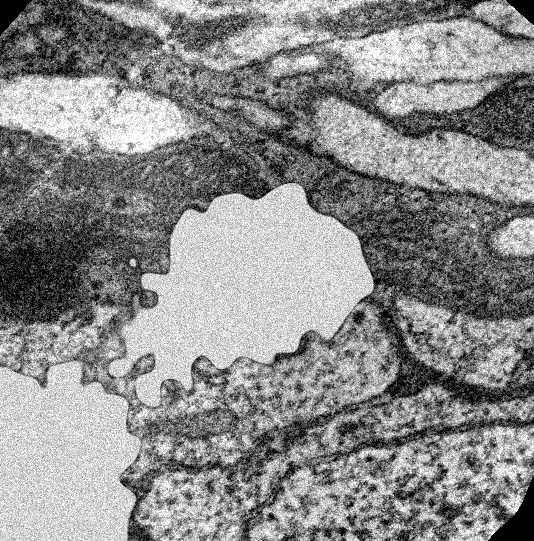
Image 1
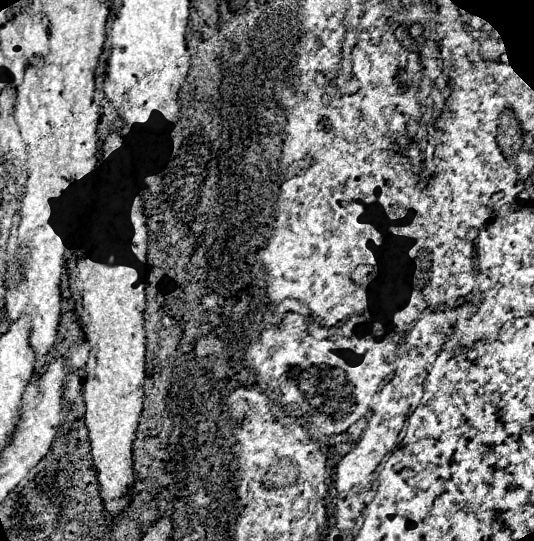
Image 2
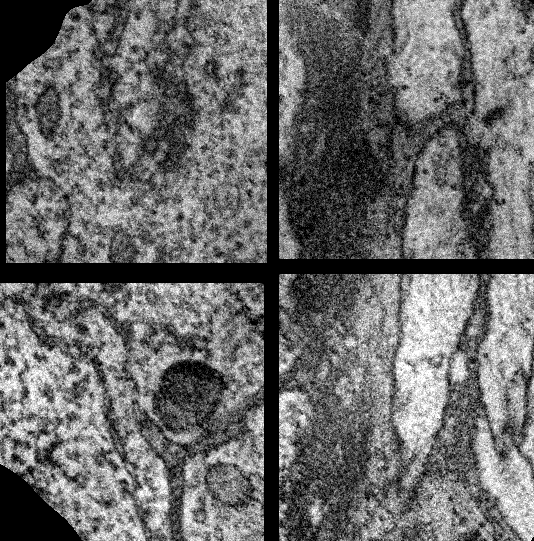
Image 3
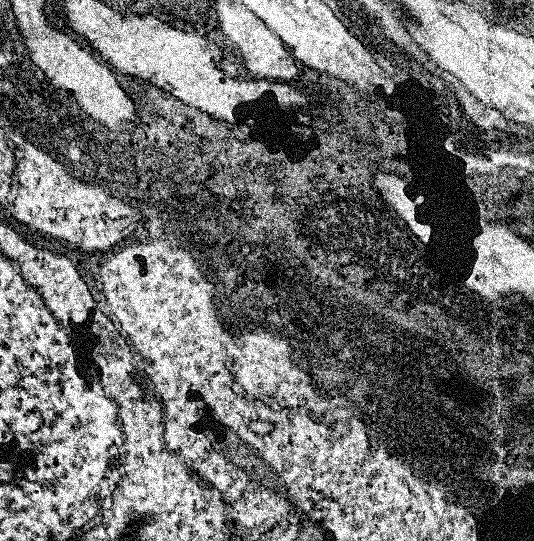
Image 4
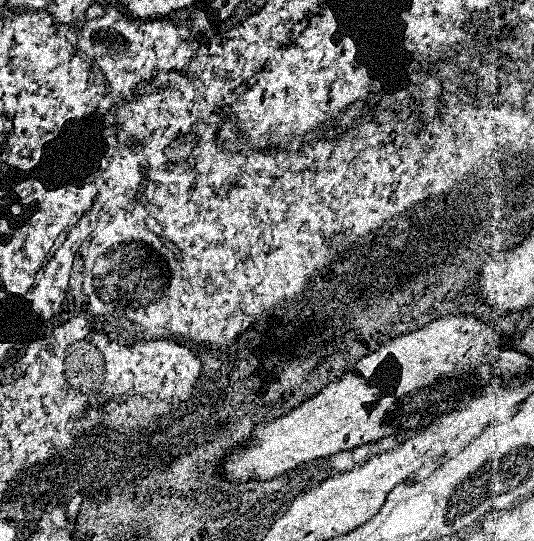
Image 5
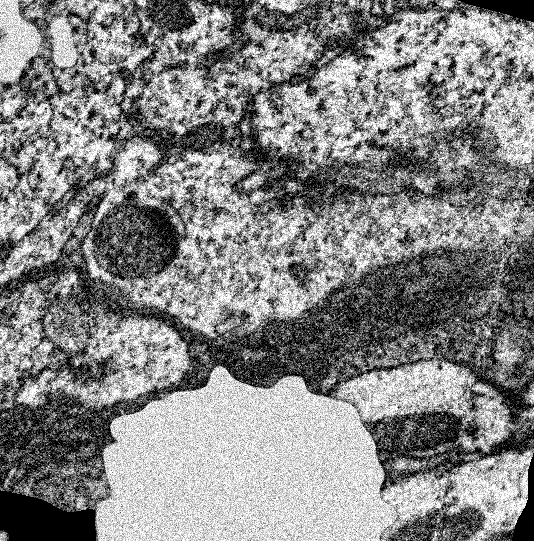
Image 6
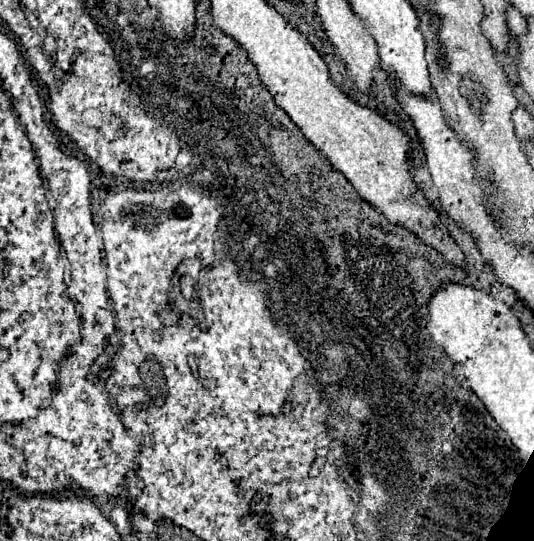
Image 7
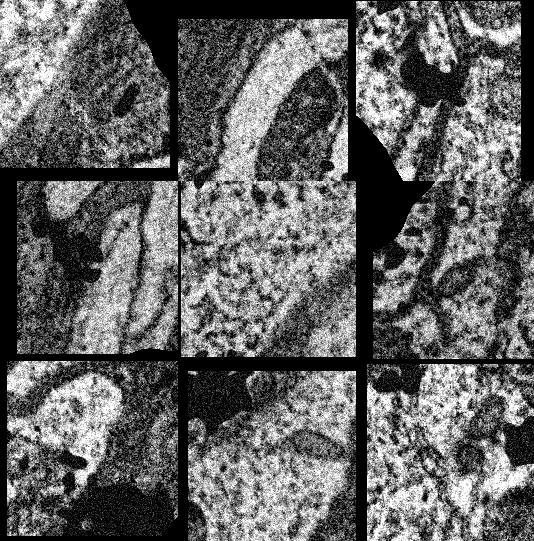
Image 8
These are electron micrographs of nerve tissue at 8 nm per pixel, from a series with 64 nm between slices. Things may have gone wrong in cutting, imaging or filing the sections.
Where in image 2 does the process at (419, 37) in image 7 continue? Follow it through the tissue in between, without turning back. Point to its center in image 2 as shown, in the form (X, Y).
(14, 360)

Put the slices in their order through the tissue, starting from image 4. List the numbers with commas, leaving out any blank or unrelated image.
4, 1, 7, 2, 3, 5, 6, 8

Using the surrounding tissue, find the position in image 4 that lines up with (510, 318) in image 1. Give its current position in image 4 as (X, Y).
(50, 149)

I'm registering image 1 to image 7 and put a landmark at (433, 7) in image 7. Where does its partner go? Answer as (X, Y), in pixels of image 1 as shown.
(423, 0)

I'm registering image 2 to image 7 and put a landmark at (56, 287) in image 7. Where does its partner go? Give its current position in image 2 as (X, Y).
(437, 394)

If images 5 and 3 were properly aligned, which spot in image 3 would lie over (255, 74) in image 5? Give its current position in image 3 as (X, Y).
(107, 156)

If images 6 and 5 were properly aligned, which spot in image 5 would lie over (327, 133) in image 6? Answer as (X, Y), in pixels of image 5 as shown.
(290, 122)

